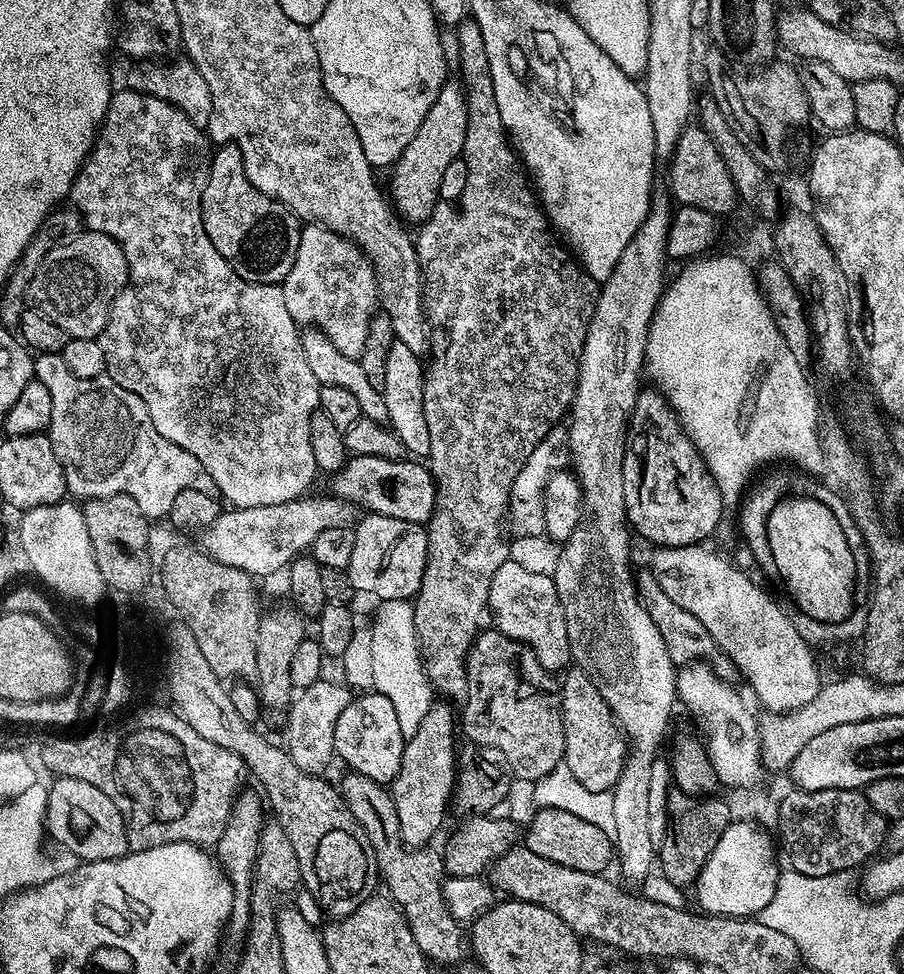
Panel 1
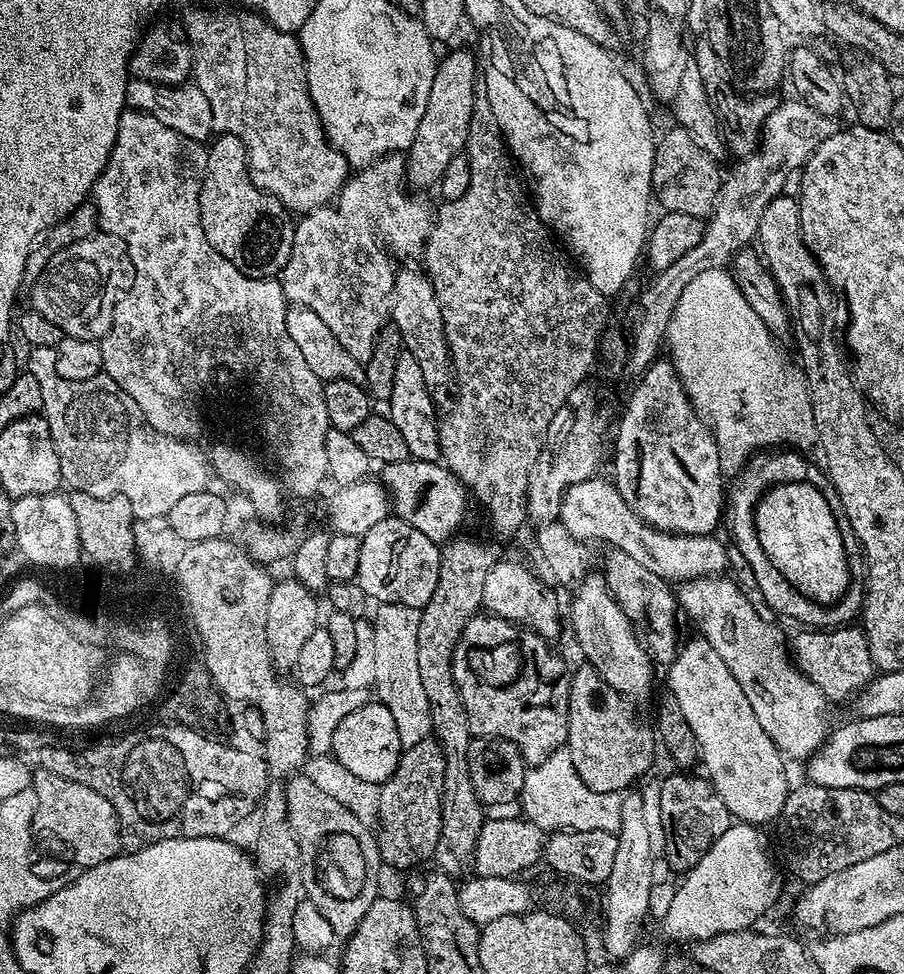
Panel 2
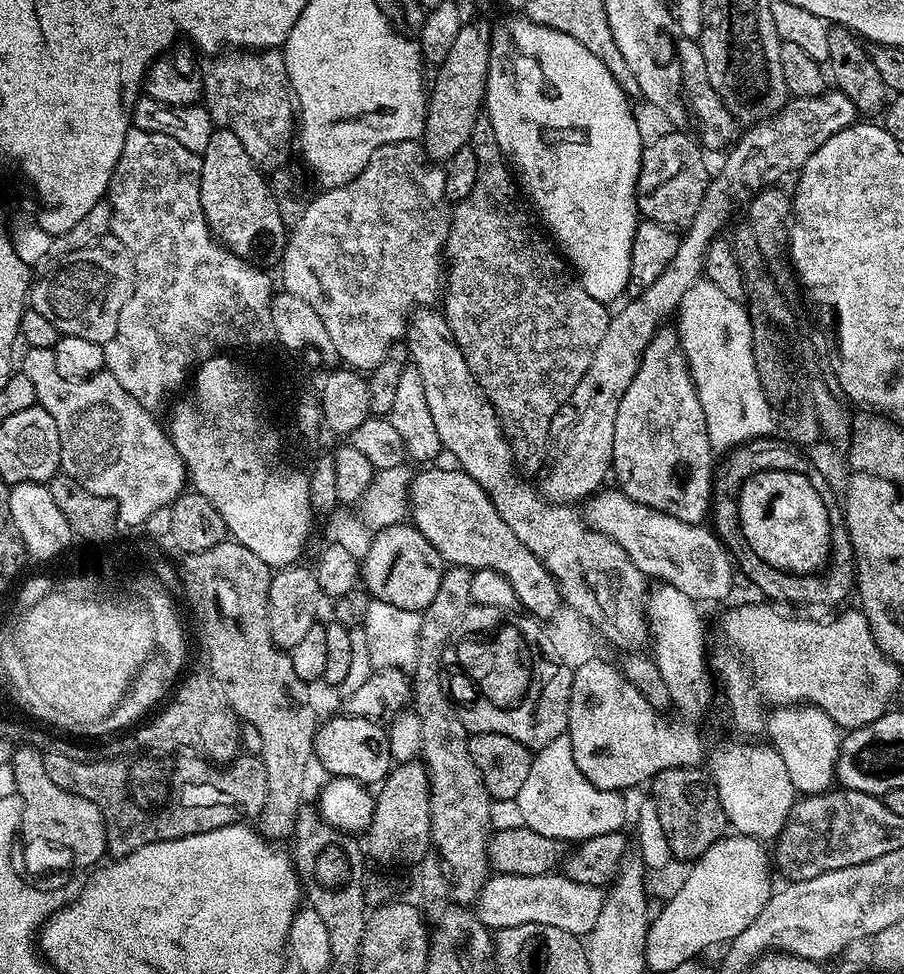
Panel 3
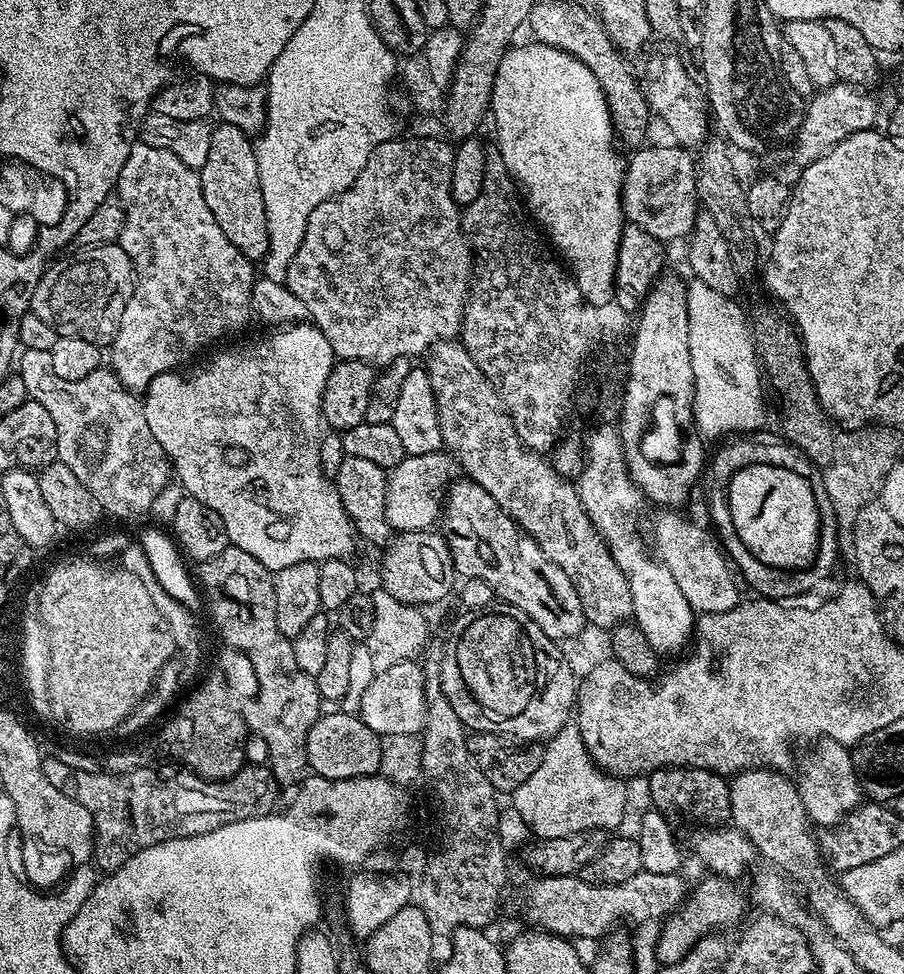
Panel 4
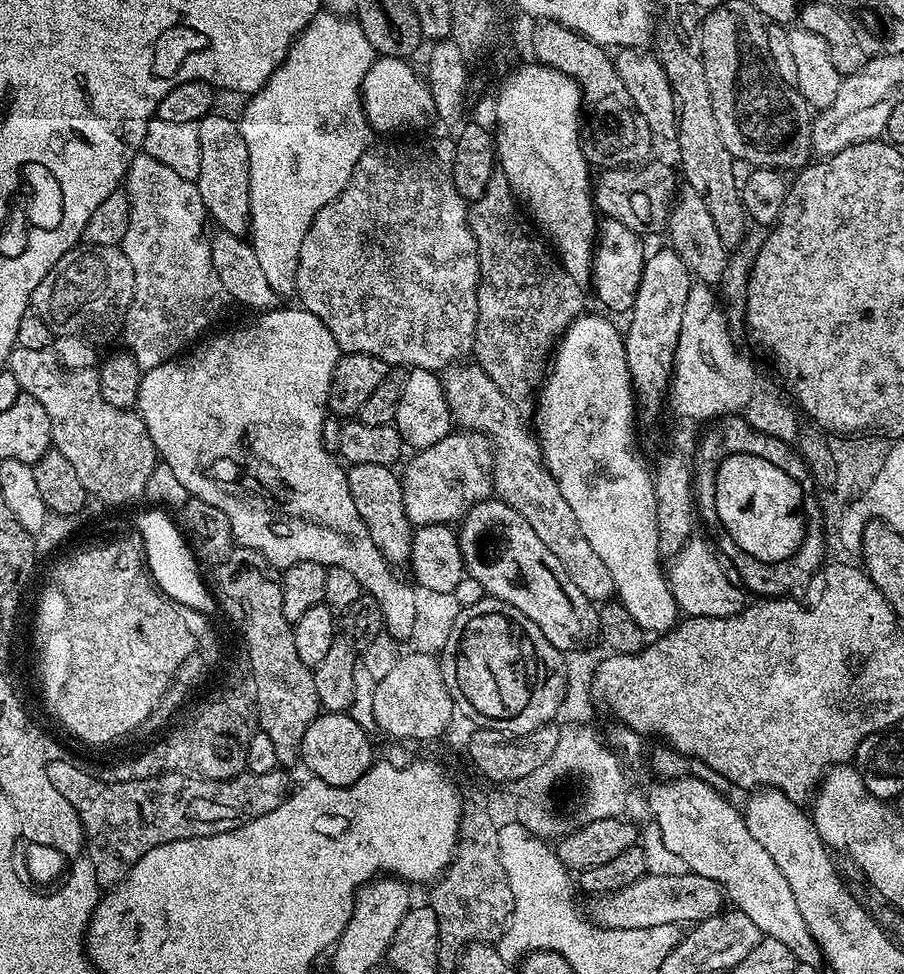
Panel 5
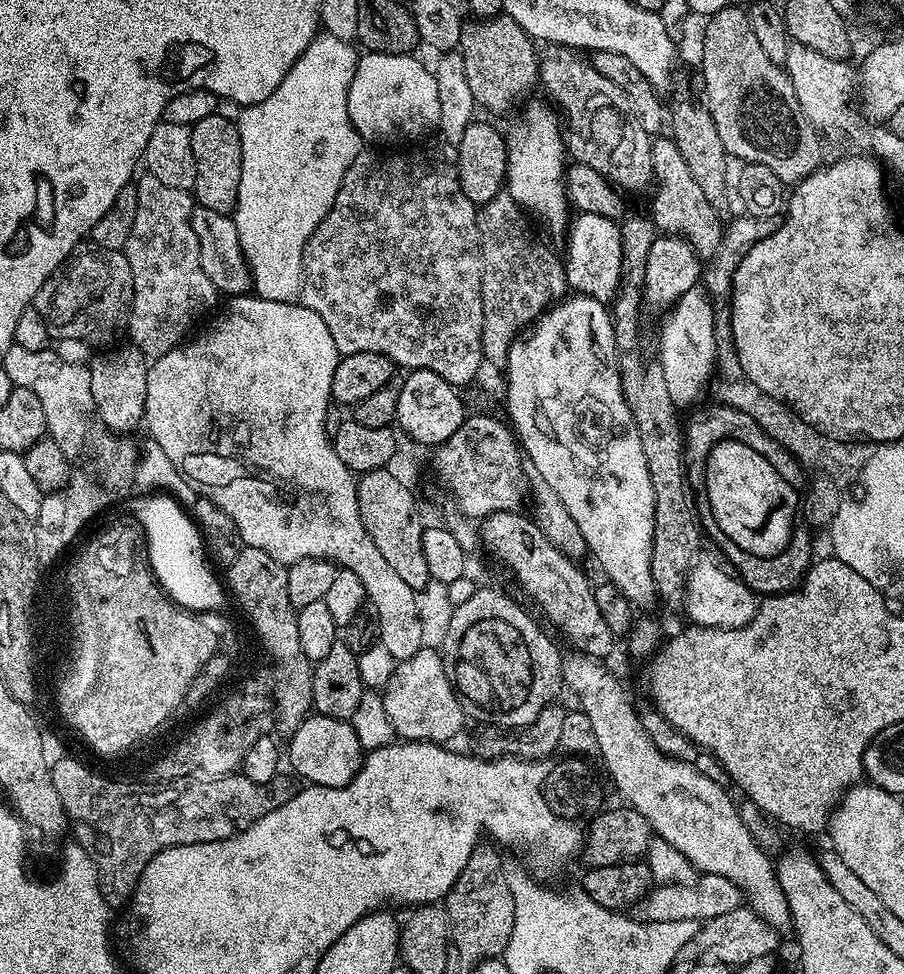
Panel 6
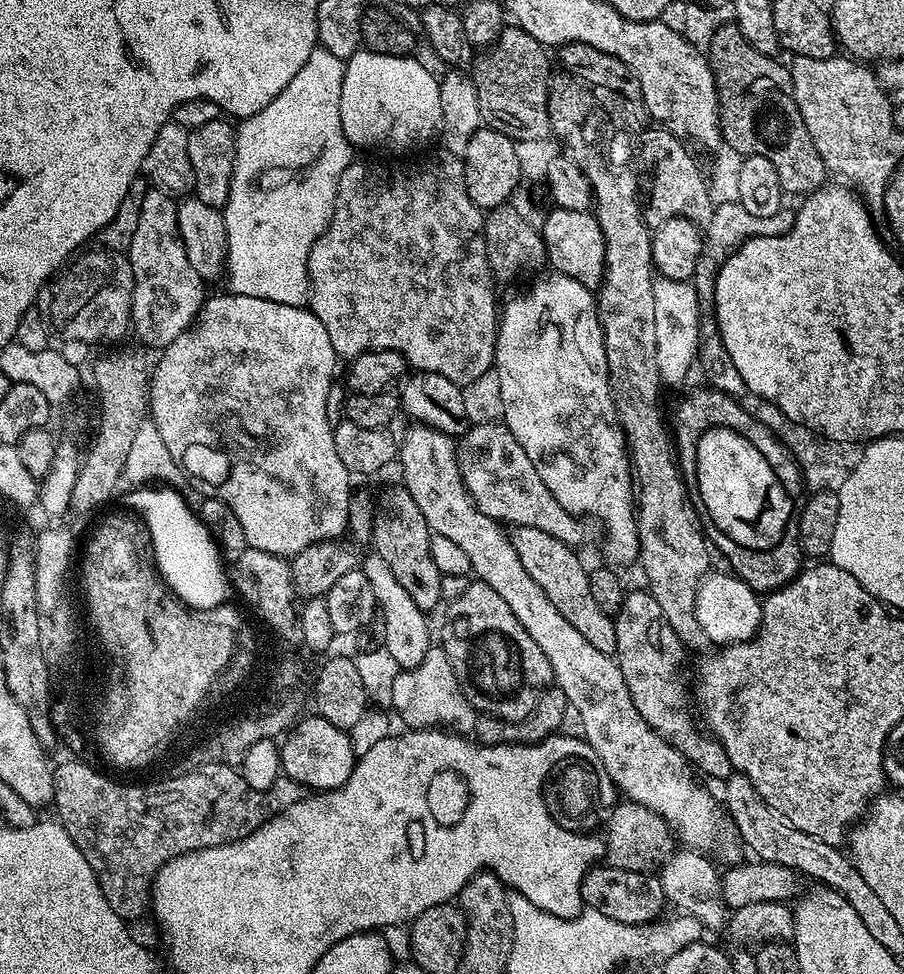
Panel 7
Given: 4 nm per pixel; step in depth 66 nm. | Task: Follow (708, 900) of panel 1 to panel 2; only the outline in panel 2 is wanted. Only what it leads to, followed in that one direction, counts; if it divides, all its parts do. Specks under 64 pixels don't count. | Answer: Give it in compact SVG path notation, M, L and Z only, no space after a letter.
M733 823L699 859L698 865L683 875L673 900L663 909L664 932L670 939L691 942L752 928L763 912L775 906L776 866L763 832L757 825Z

